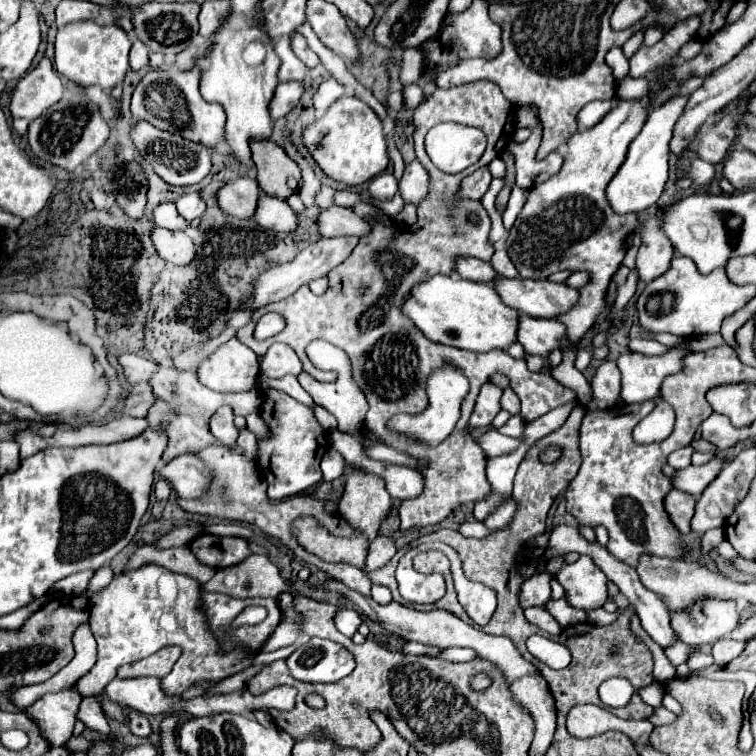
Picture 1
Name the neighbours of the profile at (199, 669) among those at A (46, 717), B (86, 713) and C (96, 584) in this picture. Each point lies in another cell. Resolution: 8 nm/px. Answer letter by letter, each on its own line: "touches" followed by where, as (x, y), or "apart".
A: touches (77, 691)
B: touches (90, 695)
C: touches (103, 588)

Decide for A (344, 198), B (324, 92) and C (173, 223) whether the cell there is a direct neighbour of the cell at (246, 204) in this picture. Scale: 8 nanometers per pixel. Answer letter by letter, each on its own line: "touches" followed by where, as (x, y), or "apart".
A: apart
B: apart
C: apart

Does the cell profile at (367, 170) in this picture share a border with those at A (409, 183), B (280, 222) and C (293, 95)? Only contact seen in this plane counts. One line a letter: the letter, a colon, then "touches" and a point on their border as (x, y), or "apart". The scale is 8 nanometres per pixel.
A: apart
B: apart
C: apart

